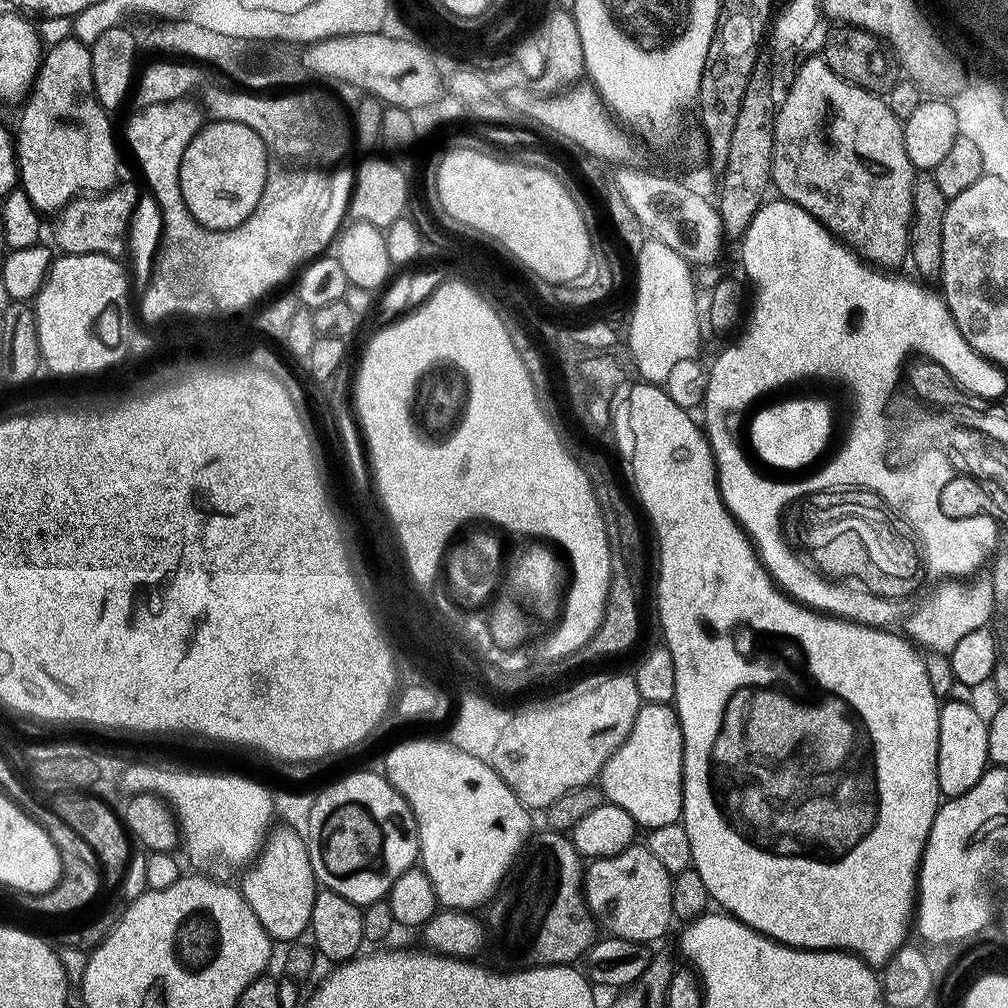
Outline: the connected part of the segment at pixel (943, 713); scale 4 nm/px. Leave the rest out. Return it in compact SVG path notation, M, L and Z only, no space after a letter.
M944 700L940 705L940 713L938 714L938 786L940 787L940 795L944 798L961 796L966 794L966 790L970 790L970 786L974 786L984 777L985 772L990 767L988 759L988 720L985 717L980 717L980 712L976 708L971 708L964 700Z

